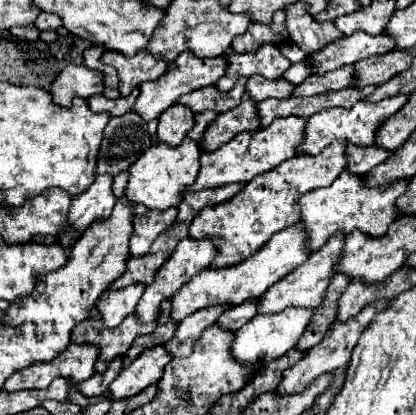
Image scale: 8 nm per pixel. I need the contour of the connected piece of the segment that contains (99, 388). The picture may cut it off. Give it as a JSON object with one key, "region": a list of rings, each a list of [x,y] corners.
{"region":[[[95,373],[93,377],[89,377],[87,381],[81,381],[81,383],[77,385],[77,389],[79,389],[79,393],[85,395],[85,397],[99,397],[99,395],[105,393],[105,385],[101,383],[101,375],[99,375],[99,373]]]}

